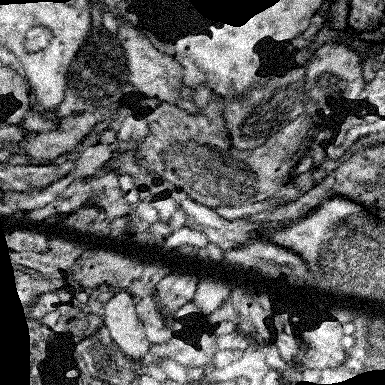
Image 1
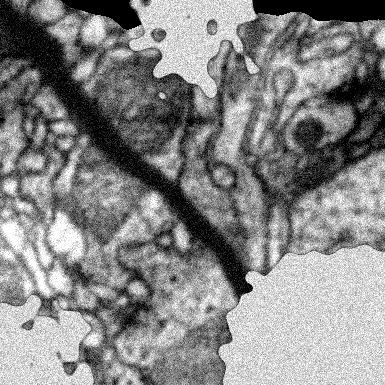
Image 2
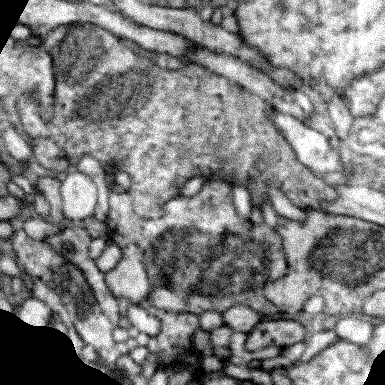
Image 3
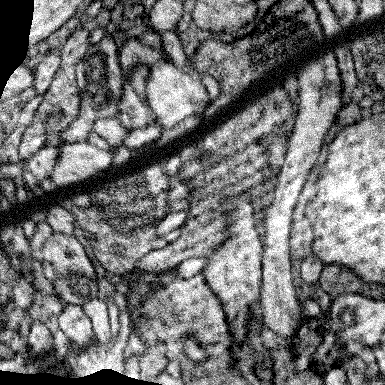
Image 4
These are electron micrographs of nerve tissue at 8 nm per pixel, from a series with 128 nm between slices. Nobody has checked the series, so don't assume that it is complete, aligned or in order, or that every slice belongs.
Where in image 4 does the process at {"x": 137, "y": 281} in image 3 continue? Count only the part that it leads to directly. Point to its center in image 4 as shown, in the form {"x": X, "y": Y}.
{"x": 84, "y": 162}

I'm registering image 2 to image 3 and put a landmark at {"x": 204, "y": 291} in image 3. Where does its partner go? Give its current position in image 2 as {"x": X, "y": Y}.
{"x": 81, "y": 166}

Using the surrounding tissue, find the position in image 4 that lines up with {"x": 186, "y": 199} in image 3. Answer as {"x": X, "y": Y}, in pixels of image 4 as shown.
{"x": 180, "y": 161}

